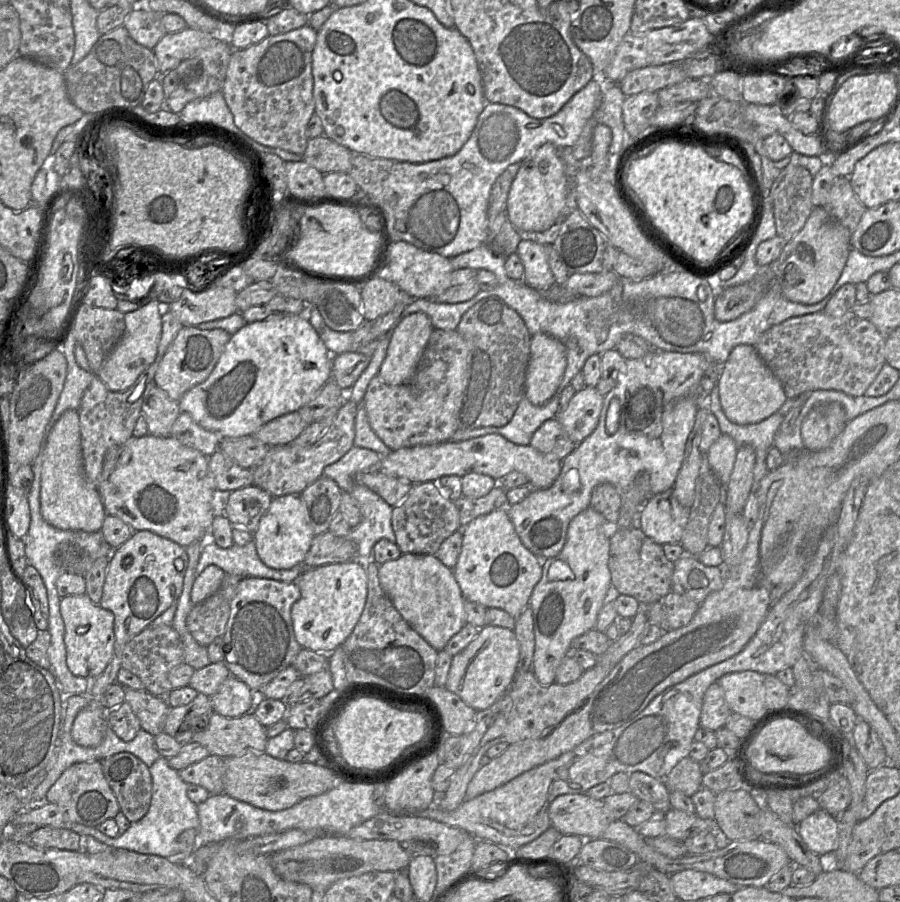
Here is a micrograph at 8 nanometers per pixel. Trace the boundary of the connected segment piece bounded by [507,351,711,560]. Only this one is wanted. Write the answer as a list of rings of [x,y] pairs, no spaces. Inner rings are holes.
[[[668,351],[649,353],[644,357],[638,359],[625,359],[625,362],[625,372],[619,372],[615,387],[603,397],[603,405],[597,427],[588,437],[576,445],[573,451],[571,451],[561,460],[561,470],[553,484],[547,489],[532,489],[529,495],[521,502],[514,505],[507,505],[508,516],[512,521],[515,531],[518,534],[523,545],[541,560],[554,557],[560,553],[566,542],[567,529],[570,521],[580,512],[590,507],[591,494],[597,485],[602,483],[610,483],[614,485],[620,493],[623,493],[632,487],[635,479],[641,473],[647,473],[650,477],[651,496],[672,489],[674,486],[676,477],[682,464],[682,460],[684,458],[686,441],[694,427],[695,418],[698,411],[698,406],[695,401],[695,396],[697,396],[697,387],[699,386],[702,376],[711,363],[704,355],[699,353],[680,353]],[[614,398],[617,398],[620,401],[620,424],[617,431],[608,433],[606,430],[606,416],[609,405]]]

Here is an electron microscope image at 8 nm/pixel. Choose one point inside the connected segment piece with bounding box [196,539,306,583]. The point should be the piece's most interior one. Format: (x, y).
(244, 561)

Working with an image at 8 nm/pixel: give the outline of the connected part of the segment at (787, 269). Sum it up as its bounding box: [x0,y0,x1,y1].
[769,206,851,304]

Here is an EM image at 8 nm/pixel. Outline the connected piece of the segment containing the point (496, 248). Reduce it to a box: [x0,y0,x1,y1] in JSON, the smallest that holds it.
[485,163,572,258]

